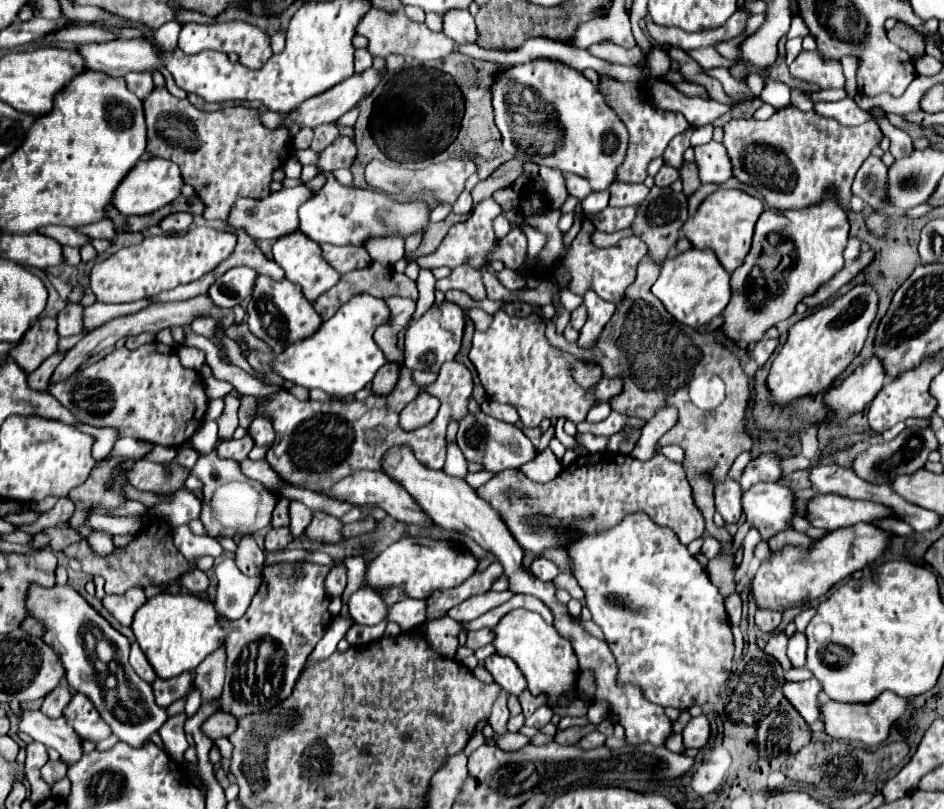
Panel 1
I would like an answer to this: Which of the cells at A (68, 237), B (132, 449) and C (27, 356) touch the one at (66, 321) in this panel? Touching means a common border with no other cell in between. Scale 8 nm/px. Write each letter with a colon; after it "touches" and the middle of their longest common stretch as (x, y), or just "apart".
A: apart
B: apart
C: touches (56, 328)

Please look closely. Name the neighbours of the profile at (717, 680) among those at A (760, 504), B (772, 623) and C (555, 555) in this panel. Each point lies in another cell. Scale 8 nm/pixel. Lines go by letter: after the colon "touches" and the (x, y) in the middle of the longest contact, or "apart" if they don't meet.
A: apart
B: apart
C: touches (567, 559)

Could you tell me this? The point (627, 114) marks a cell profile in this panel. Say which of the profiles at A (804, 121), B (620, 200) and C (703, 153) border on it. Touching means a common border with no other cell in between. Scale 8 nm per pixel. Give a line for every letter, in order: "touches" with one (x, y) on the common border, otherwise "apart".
A: apart
B: touches (623, 181)
C: apart

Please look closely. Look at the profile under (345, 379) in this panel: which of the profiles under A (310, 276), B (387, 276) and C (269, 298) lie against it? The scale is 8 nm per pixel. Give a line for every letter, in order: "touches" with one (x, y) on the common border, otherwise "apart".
A: apart
B: touches (350, 298)
C: touches (300, 339)

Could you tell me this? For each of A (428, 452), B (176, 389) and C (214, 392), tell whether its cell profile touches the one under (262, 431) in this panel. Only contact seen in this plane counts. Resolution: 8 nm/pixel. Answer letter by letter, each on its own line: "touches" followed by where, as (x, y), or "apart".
A: touches (271, 423)
B: apart
C: apart

